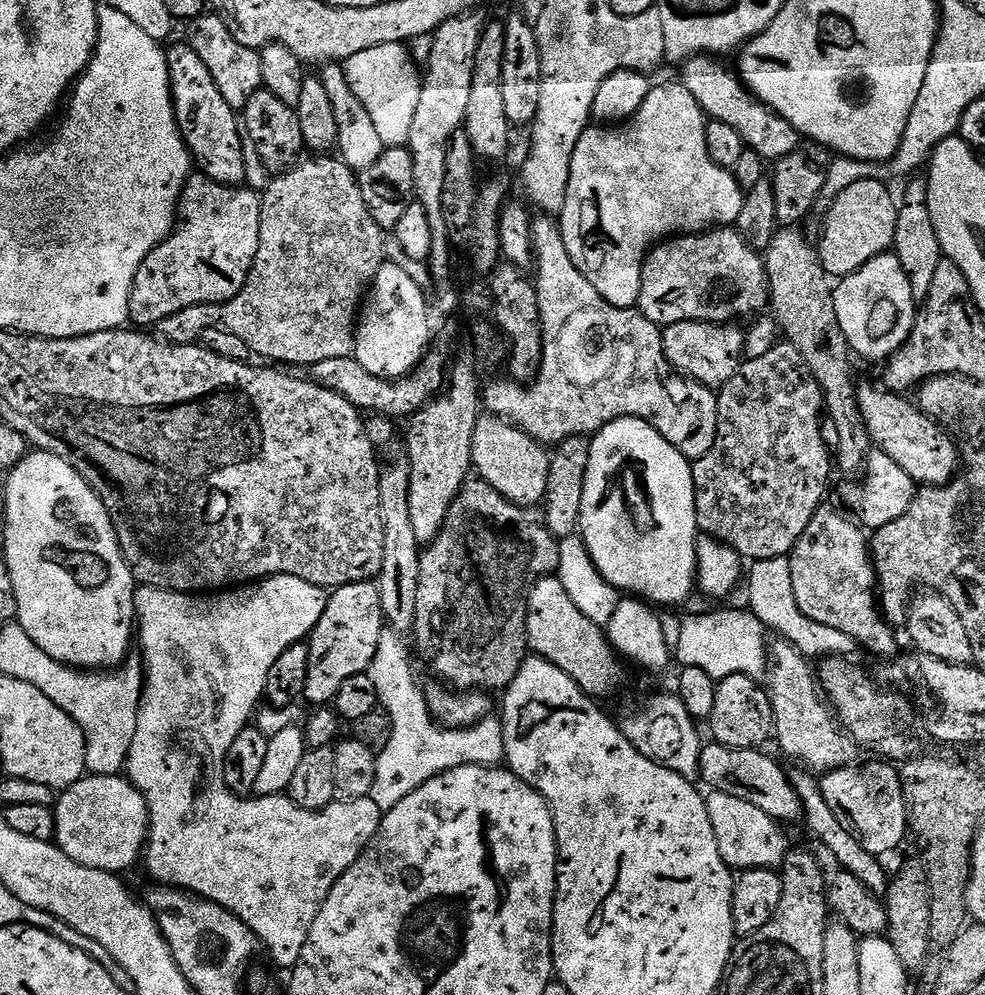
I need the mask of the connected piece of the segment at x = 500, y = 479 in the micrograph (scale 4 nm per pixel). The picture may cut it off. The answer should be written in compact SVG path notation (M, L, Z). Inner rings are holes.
M481 415L474 430L472 466L475 475L494 486L502 498L525 506L539 505L546 494L549 459L545 445L539 444L530 434L515 428L507 420L501 420L499 416Z

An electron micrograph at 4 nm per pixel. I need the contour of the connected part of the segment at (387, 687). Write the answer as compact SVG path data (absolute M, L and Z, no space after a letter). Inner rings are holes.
M385 627L382 638L378 642L378 654L374 654L374 662L370 662L366 673L370 682L374 682L374 687L378 689L380 708L390 716L392 723L389 744L379 749L376 757L376 777L370 797L382 812L393 809L402 802L402 798L414 794L418 786L422 786L430 778L441 776L443 772L453 772L455 768L462 768L467 764L480 764L484 768L491 768L505 763L504 738L499 719L489 718L480 724L475 724L473 728L446 728L436 721L428 708L424 688L416 681L416 672L412 669L412 660L408 657L408 648L404 645L404 640L405 637L401 633Z

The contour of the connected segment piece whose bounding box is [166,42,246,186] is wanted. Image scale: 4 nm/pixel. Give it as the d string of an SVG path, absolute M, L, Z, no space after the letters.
M180 42L172 49L169 47L166 55L178 130L191 152L195 167L219 184L243 185L246 180L246 158L243 154L240 137L242 124L237 109L232 108L226 98L222 98L218 86L214 86L214 78L210 78L210 70L206 70L202 58L194 54L187 42Z

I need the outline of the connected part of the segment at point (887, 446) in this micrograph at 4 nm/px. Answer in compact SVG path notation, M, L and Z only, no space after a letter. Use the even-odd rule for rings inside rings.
M861 383L856 389L856 397L873 445L894 458L917 485L948 484L961 471L962 456L960 460L955 442L944 433L947 431L941 425L920 411L913 401L911 404L907 395L889 392L883 386L875 388L872 384Z

